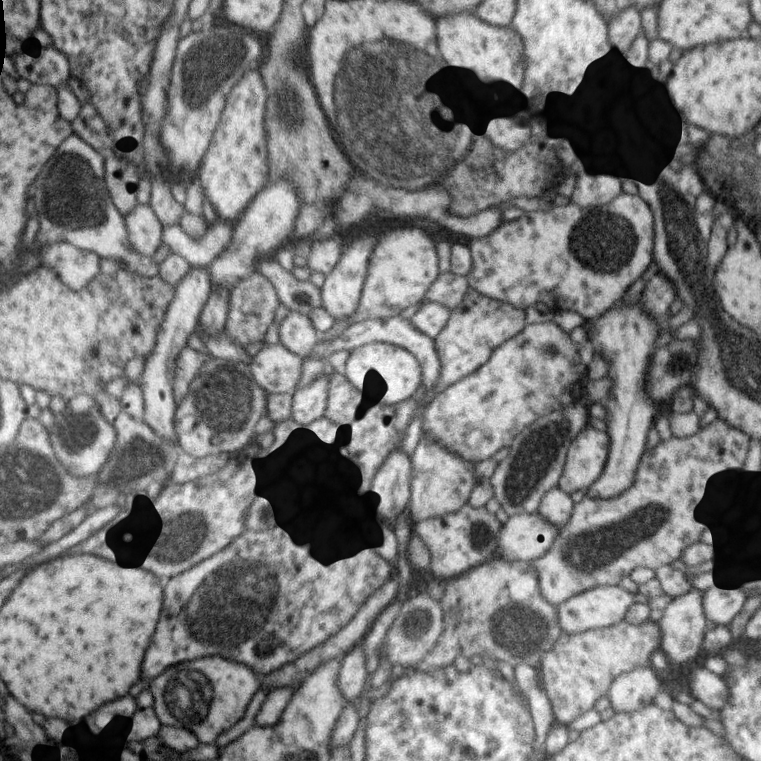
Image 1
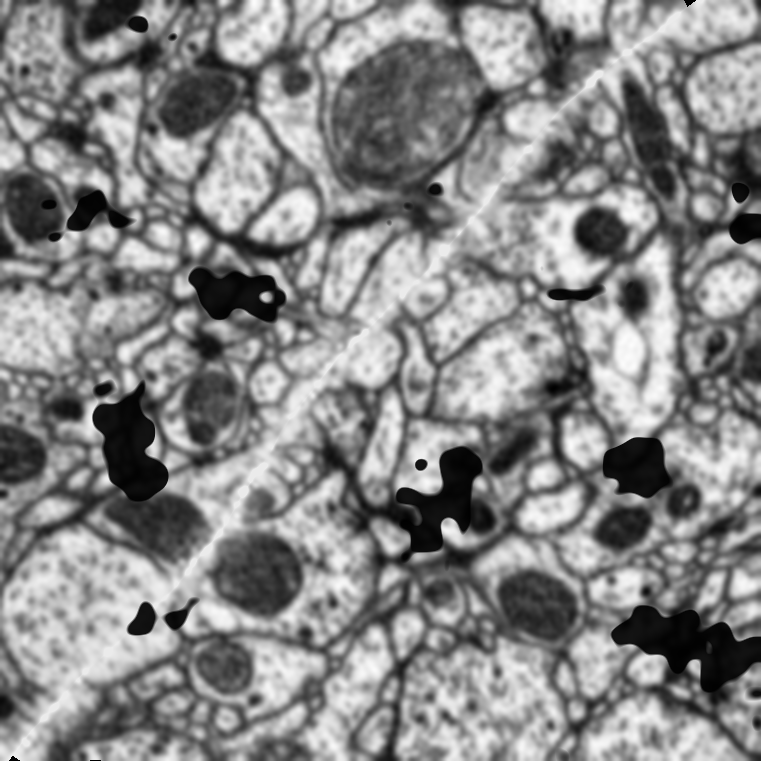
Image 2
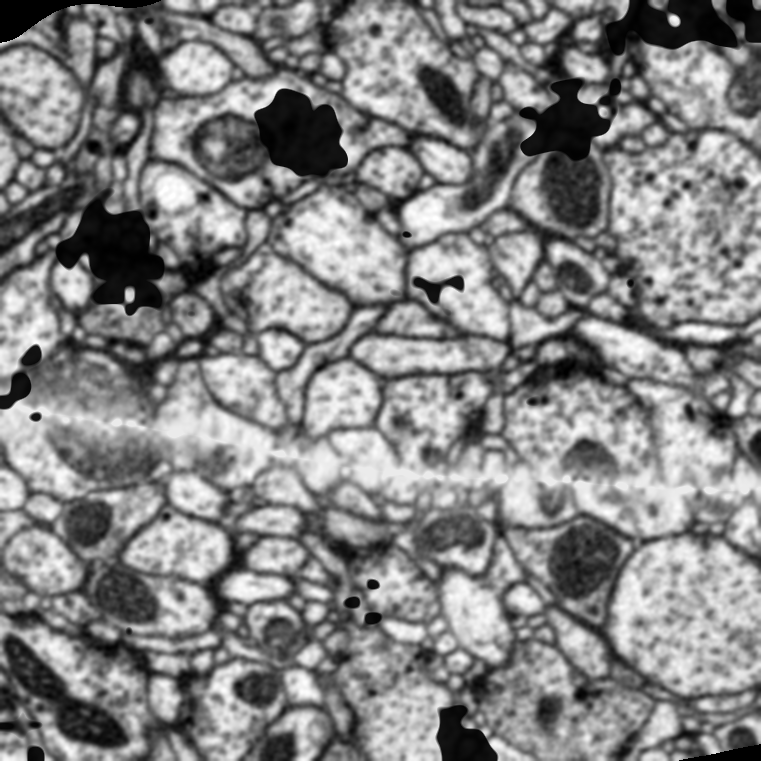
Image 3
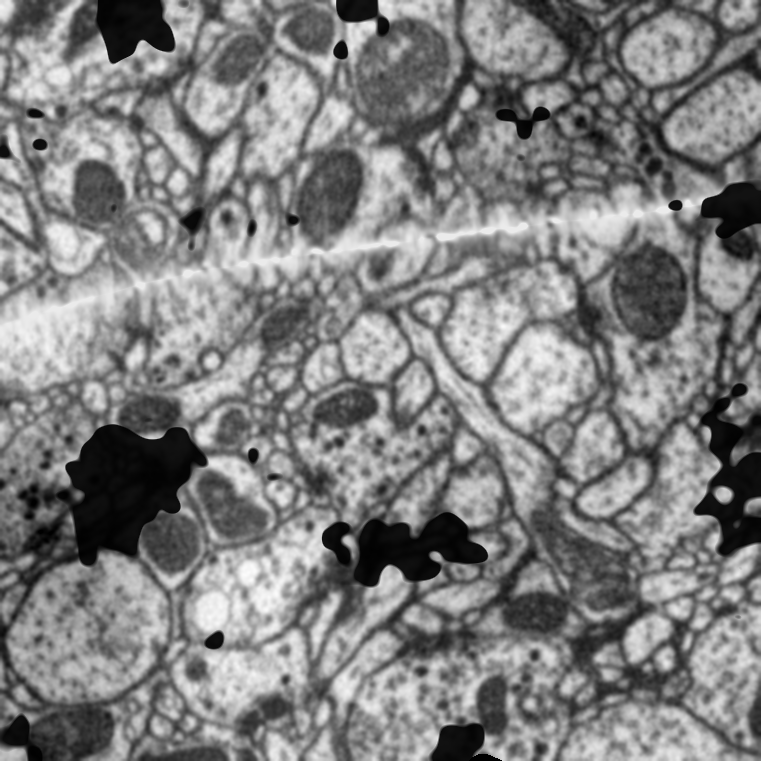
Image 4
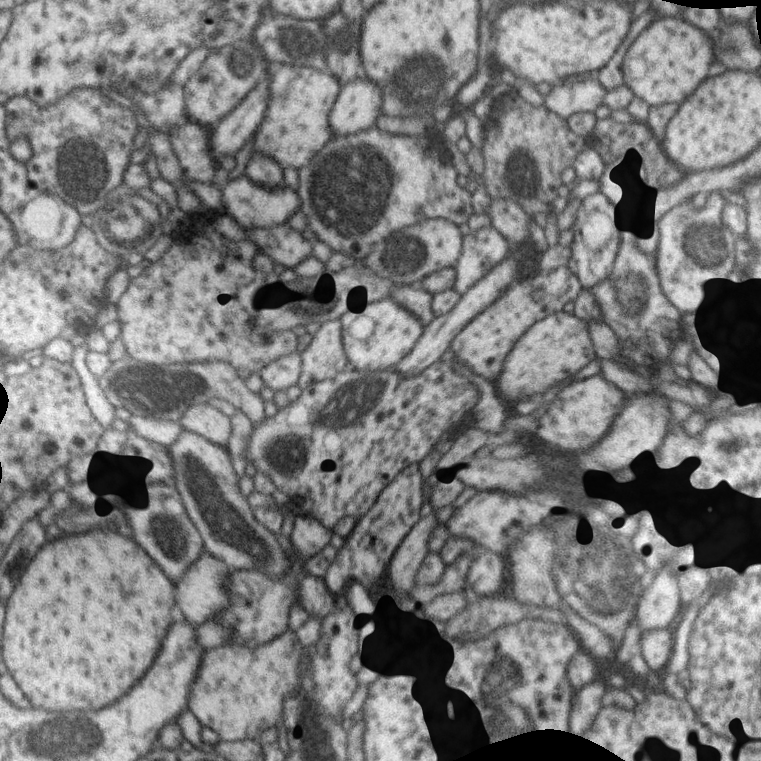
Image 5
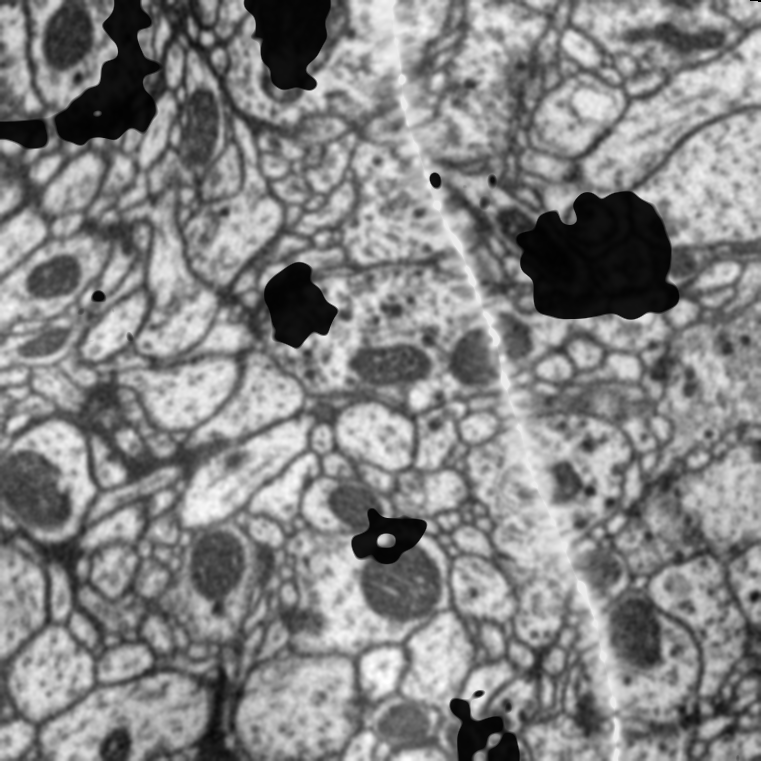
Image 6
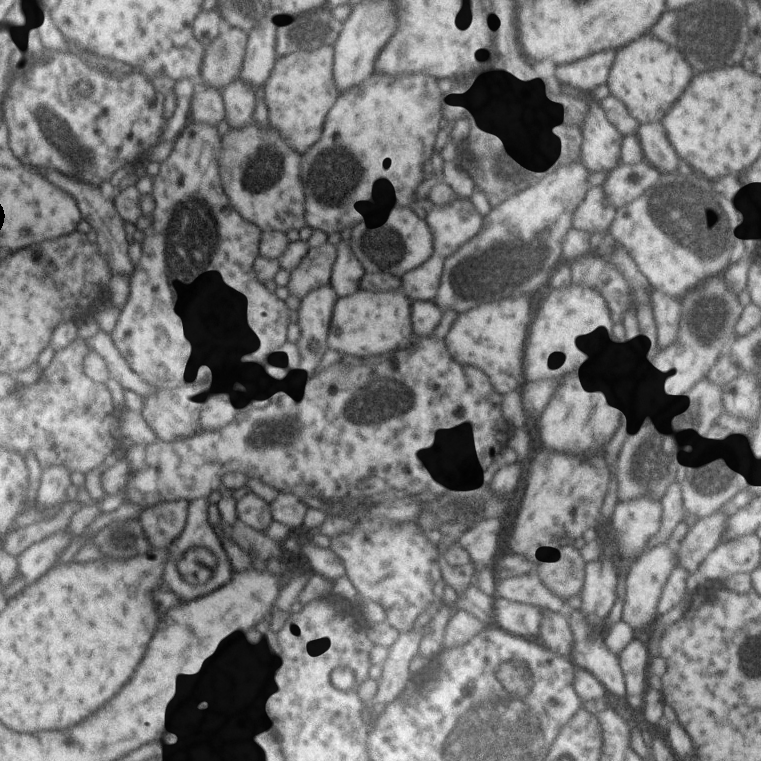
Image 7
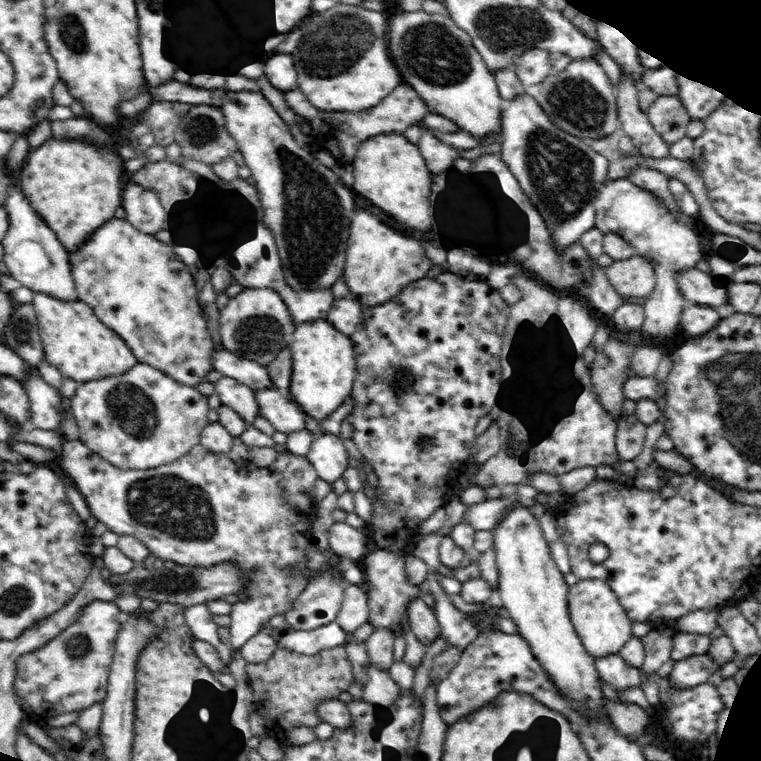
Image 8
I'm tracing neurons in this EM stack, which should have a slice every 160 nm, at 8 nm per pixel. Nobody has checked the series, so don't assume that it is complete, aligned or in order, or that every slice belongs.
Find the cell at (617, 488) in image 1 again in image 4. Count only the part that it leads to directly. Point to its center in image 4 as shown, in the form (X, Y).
(664, 340)

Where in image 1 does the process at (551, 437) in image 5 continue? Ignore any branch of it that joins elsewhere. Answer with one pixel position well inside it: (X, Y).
(588, 456)

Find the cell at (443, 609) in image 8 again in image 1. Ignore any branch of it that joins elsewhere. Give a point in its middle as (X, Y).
(73, 635)

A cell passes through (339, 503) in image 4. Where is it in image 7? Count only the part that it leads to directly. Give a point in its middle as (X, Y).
(422, 423)

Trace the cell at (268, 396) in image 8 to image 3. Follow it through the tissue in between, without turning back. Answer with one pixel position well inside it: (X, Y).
(366, 443)

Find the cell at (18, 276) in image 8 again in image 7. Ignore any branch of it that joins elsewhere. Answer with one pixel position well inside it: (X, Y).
(371, 24)

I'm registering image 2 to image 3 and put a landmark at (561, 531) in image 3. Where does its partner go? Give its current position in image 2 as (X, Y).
(193, 516)

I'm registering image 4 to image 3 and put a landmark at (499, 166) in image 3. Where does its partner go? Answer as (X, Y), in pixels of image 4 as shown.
(572, 554)

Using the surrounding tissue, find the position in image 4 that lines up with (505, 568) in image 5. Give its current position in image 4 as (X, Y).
(520, 590)

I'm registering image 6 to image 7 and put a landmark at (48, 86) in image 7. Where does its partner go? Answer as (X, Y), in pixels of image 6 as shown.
(662, 717)

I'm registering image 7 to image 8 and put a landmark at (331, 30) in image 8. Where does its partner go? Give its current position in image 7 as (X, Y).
(690, 208)

